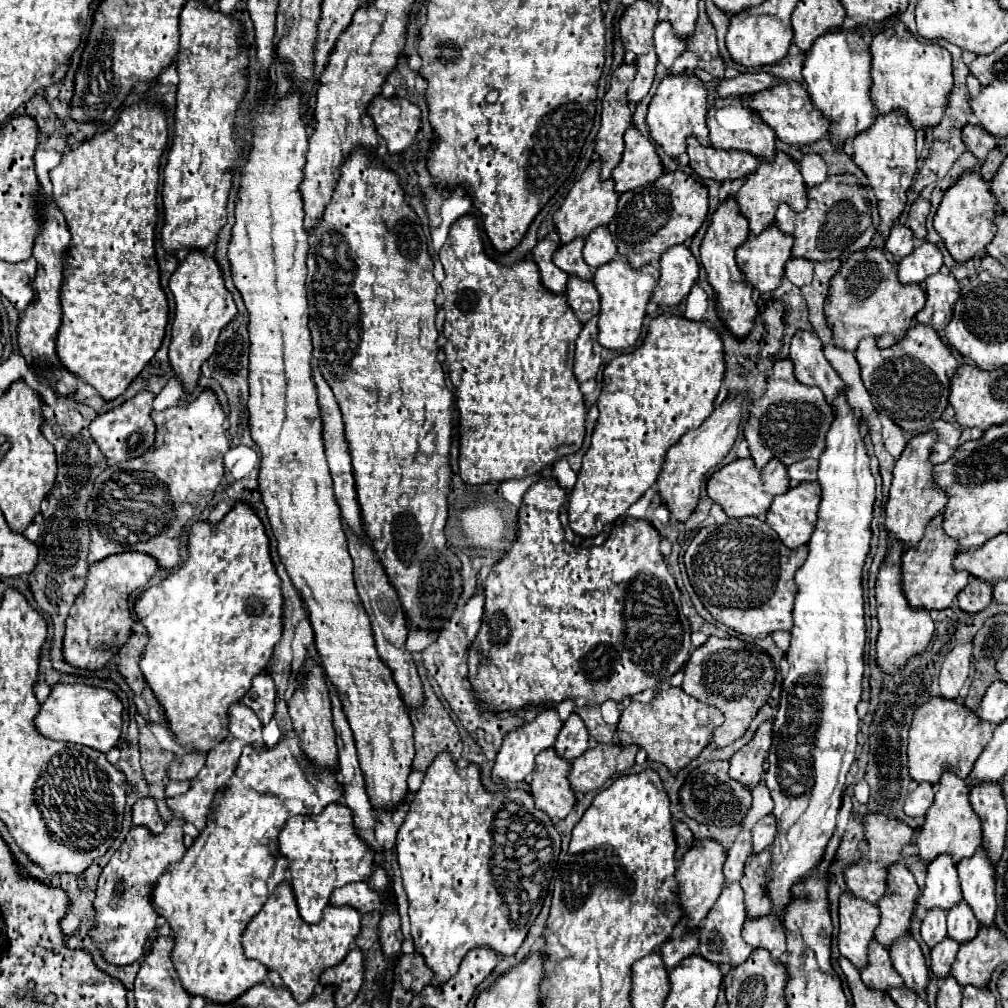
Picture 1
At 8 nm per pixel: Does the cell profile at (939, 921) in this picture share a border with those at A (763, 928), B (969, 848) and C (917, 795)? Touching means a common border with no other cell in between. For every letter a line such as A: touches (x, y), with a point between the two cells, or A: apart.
A: apart
B: apart
C: apart

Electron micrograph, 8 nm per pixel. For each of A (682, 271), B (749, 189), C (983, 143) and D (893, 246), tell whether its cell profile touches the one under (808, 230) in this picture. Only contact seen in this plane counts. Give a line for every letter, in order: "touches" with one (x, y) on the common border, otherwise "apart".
A: apart
B: touches (791, 206)
C: apart
D: apart

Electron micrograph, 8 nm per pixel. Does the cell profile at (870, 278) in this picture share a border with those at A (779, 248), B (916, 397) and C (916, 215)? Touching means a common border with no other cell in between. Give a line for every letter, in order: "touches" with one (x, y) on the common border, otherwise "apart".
A: apart
B: touches (877, 342)
C: apart

